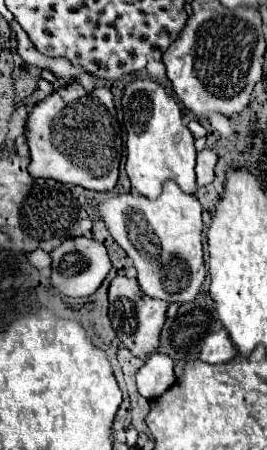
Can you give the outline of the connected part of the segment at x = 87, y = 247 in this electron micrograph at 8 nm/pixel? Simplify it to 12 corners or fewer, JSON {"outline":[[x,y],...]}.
{"outline":[[86,236],[52,250],[52,286],[92,296],[110,270],[104,244]]}

